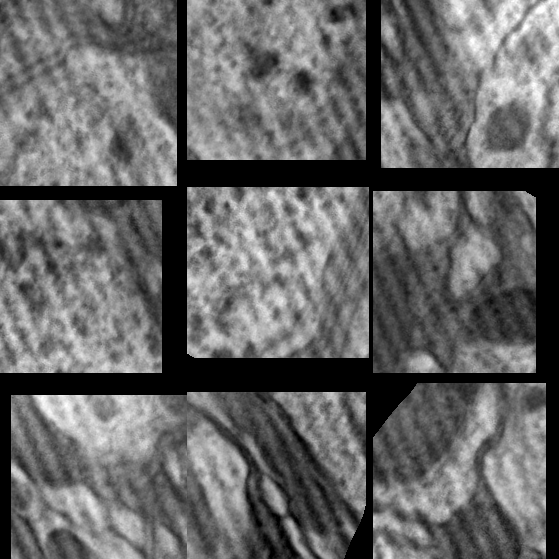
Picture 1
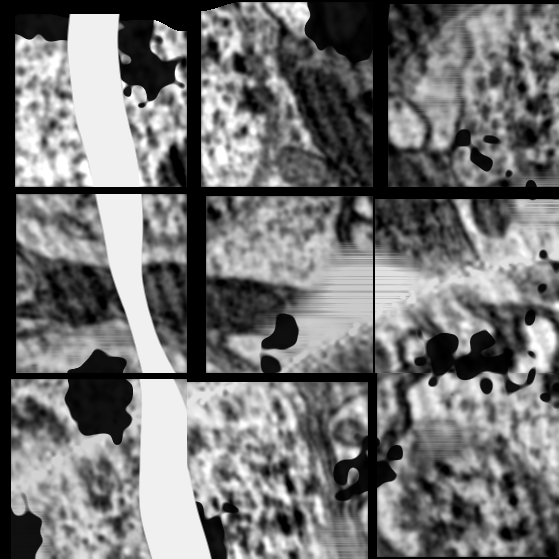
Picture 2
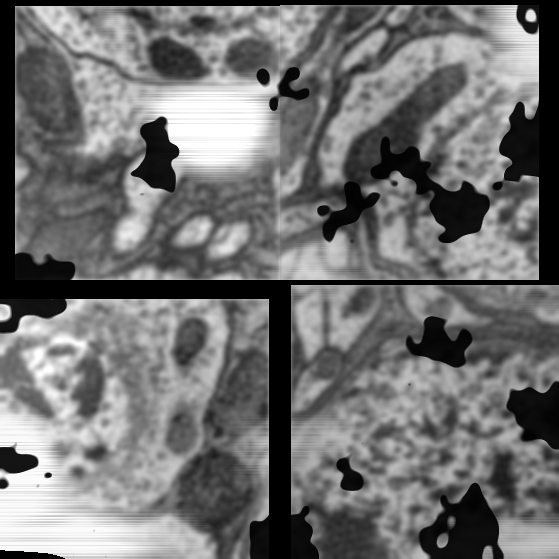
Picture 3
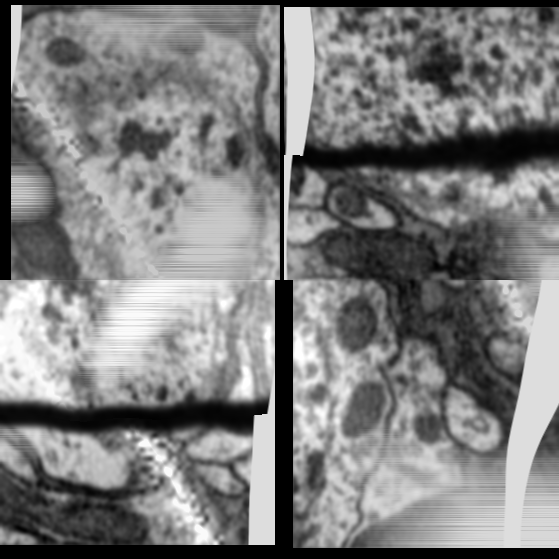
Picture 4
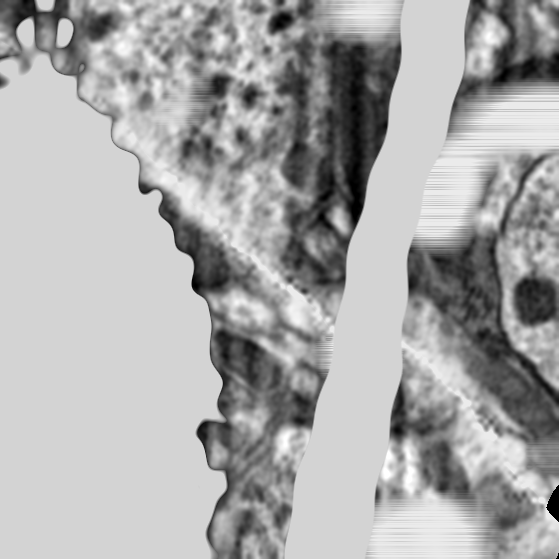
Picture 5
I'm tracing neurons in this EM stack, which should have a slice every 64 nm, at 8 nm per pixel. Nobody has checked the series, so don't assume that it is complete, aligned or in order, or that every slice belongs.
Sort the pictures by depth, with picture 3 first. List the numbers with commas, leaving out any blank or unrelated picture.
3, 4, 1, 5, 2

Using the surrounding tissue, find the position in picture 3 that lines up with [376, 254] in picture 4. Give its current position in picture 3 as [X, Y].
[250, 391]

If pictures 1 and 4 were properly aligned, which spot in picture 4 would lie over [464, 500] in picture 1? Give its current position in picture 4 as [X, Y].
[259, 18]

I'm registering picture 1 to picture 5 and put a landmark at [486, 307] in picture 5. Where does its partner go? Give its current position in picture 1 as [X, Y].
[456, 129]

